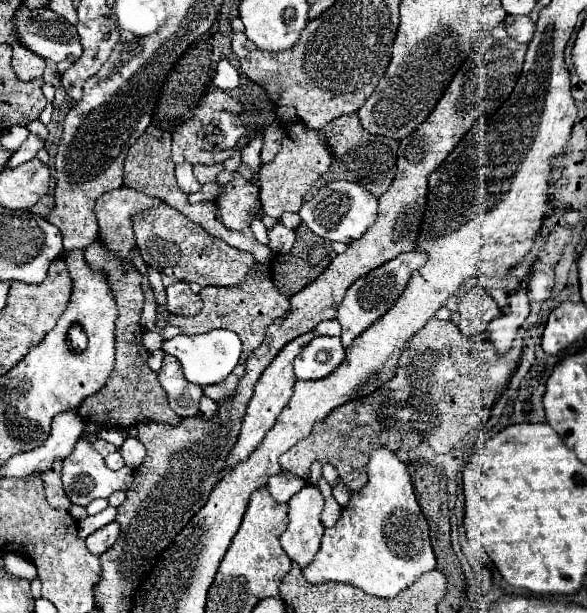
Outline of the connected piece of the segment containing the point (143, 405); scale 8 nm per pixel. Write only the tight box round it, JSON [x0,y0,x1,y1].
[79,238,179,430]

